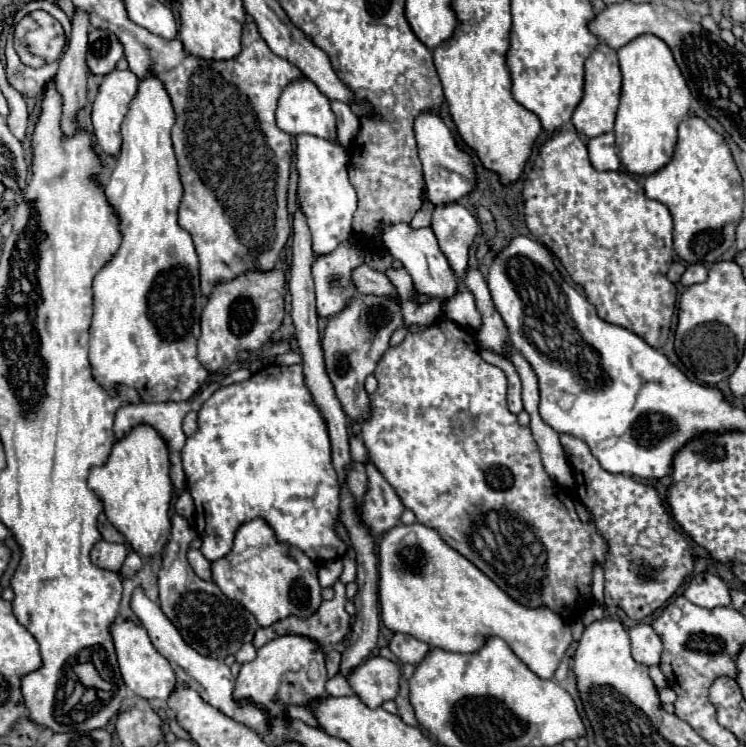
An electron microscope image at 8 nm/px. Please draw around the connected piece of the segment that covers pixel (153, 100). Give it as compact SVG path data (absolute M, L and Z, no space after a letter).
M154 72L138 78L138 92L122 122L122 150L104 188L108 202L116 208L120 218L122 244L116 256L96 274L92 284L94 318L90 326L90 364L94 376L106 388L112 388L116 382L136 388L144 402L184 402L208 378L208 370L196 358L200 314L206 300L200 292L198 256L192 238L176 220L182 200L182 182L170 140L174 120L174 108L162 80Z

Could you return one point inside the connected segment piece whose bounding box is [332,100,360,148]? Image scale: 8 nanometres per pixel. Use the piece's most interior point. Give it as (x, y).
(348, 124)

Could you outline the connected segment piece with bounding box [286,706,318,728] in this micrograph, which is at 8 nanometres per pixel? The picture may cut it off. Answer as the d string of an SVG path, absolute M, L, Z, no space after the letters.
M286 706L286 710L288 710L288 716L290 716L290 718L302 720L302 722L306 722L308 726L316 726L316 728L318 728L316 718L312 716L312 712L310 712L306 706Z

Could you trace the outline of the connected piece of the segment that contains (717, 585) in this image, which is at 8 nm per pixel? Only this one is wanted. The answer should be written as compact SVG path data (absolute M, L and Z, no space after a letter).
M706 572L706 574L696 574L690 578L684 596L702 608L716 608L716 606L728 606L730 604L730 594L728 594L728 584L724 584L718 576Z

